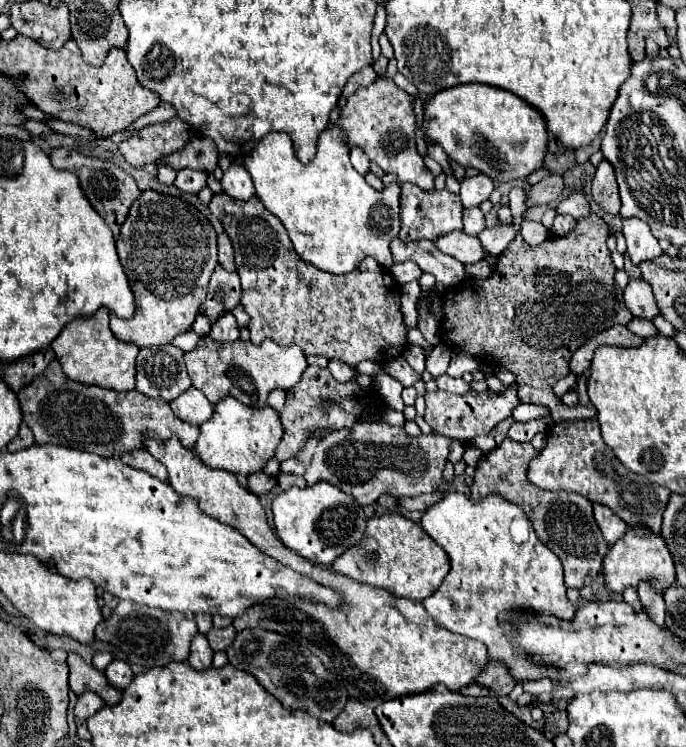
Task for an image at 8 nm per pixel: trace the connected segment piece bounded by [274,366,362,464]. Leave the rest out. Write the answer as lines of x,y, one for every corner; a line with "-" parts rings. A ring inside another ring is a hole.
308,366
304,370
304,376
300,378
300,382
288,392
288,402
286,408
280,412
280,420
284,426
284,436
282,442
276,448
274,458
282,464
284,460
296,456
296,452
300,448
304,448
304,440
308,440
308,432
312,432
312,428
330,428
330,430
340,430
340,428
348,428
358,420
358,412
362,410
358,406
358,402
354,400
354,394
360,390
360,386
356,382
346,382
340,384
338,380
332,378
328,368
318,368
318,366
-
292,394
292,396
290,396
-
324,400
334,400
336,406
330,406
334,410
330,412
322,412
318,410
320,404
-
346,410
350,410
350,414
346,414

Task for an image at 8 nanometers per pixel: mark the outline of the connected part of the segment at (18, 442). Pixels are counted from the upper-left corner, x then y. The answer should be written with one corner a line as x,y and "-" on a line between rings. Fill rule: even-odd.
22,424
18,436
8,444
8,450
10,450
10,452
18,452
18,450
24,450
24,448
34,446
34,444
36,444
36,440
34,440
34,436
32,436
32,430
30,430
26,424

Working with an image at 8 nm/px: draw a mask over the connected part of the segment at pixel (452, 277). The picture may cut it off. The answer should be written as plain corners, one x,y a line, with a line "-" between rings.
396,238
390,244
390,252
394,262
416,262
424,272
430,272
444,288
452,288
466,278
464,264
456,262
452,256
442,254
430,240
416,240
404,244
400,238

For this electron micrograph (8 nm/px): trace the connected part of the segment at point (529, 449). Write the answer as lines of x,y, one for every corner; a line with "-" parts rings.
504,440
500,446
496,446
492,452
488,452
486,462
488,470
484,468
484,462
478,462
476,472
474,472
474,482
470,486
470,498
472,500
482,500
488,494
500,494
506,500
522,506
526,512
528,520
532,522
540,542
548,546
562,562
564,566
564,582
568,588
582,588
590,586
592,580
598,576
602,570
604,556
608,552
608,544
604,542
604,536
592,516
592,502
586,500
580,494
574,492
546,492
536,488
534,484
528,482
526,470
528,462
538,454
538,450
526,442
514,442
514,440

